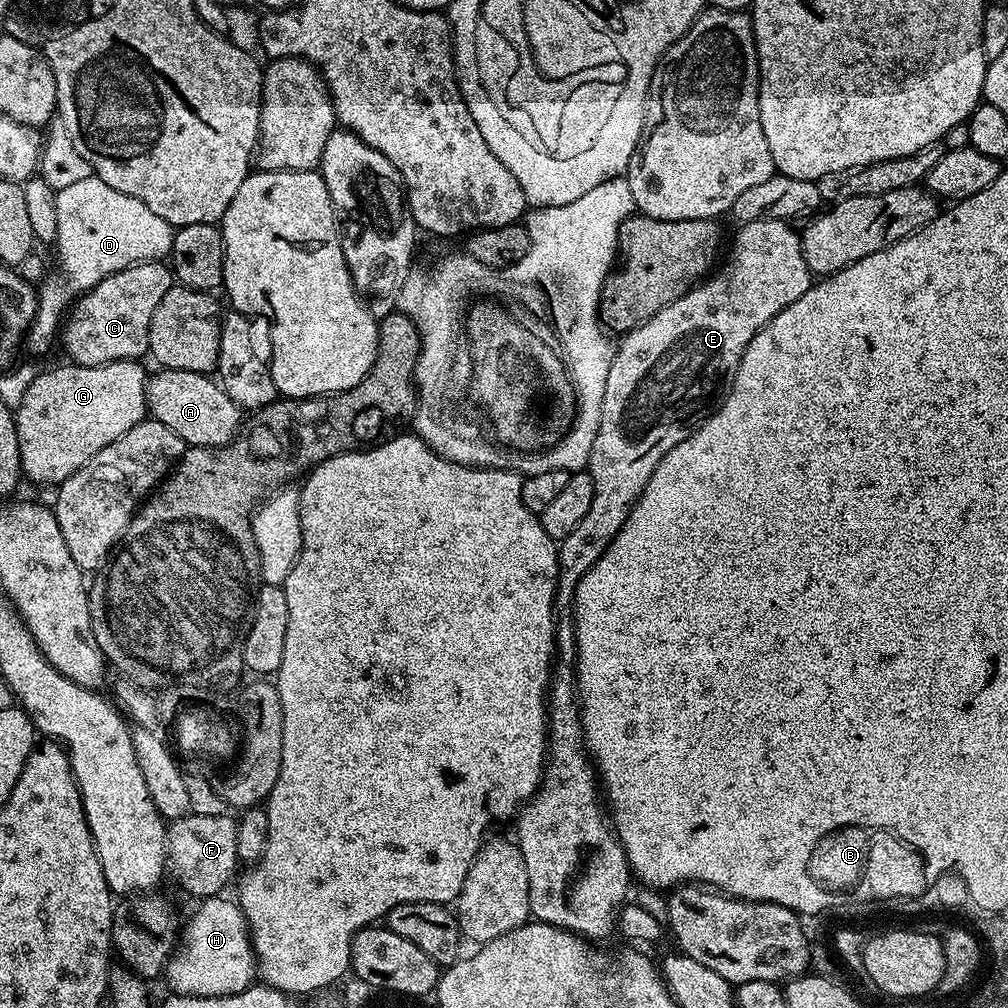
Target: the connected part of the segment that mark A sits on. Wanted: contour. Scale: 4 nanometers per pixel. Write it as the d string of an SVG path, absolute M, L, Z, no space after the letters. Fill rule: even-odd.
M160 368L151 373L148 376L148 410L151 419L170 426L188 446L216 448L228 444L241 431L242 409L211 375L203 372Z

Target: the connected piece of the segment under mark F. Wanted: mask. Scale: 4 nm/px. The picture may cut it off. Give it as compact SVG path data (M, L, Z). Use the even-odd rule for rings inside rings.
M189 814L181 820L171 821L166 828L166 852L170 857L170 868L176 871L180 884L195 898L219 896L224 887L232 880L232 875L238 867L238 828L237 821L231 820L228 814L221 816L198 816Z

